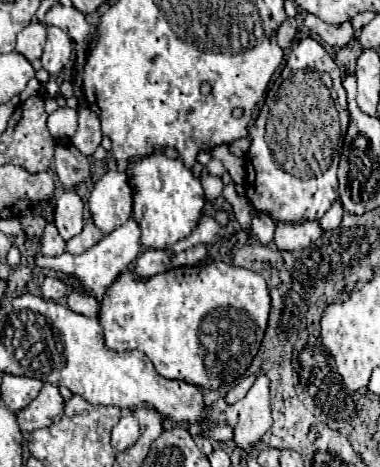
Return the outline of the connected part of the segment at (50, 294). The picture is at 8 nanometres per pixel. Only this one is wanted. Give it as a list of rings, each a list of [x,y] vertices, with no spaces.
[[[45,278],[43,286],[41,286],[43,298],[45,298],[45,300],[53,300],[53,302],[63,300],[65,290],[67,290],[67,286],[65,286],[61,280],[57,280],[57,278]]]

